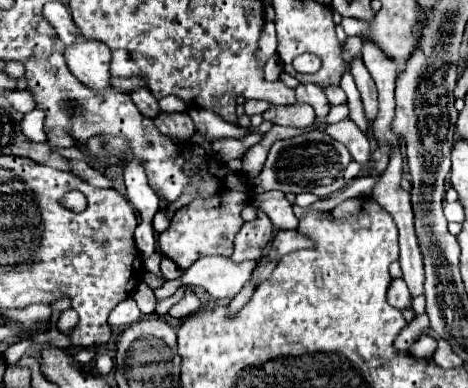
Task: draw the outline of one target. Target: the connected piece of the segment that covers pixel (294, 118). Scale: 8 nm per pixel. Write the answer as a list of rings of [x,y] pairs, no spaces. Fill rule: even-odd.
[[[295,103],[295,105],[285,105],[277,107],[271,105],[263,113],[265,121],[271,121],[275,125],[287,125],[287,127],[309,127],[315,121],[315,111],[307,103]]]

